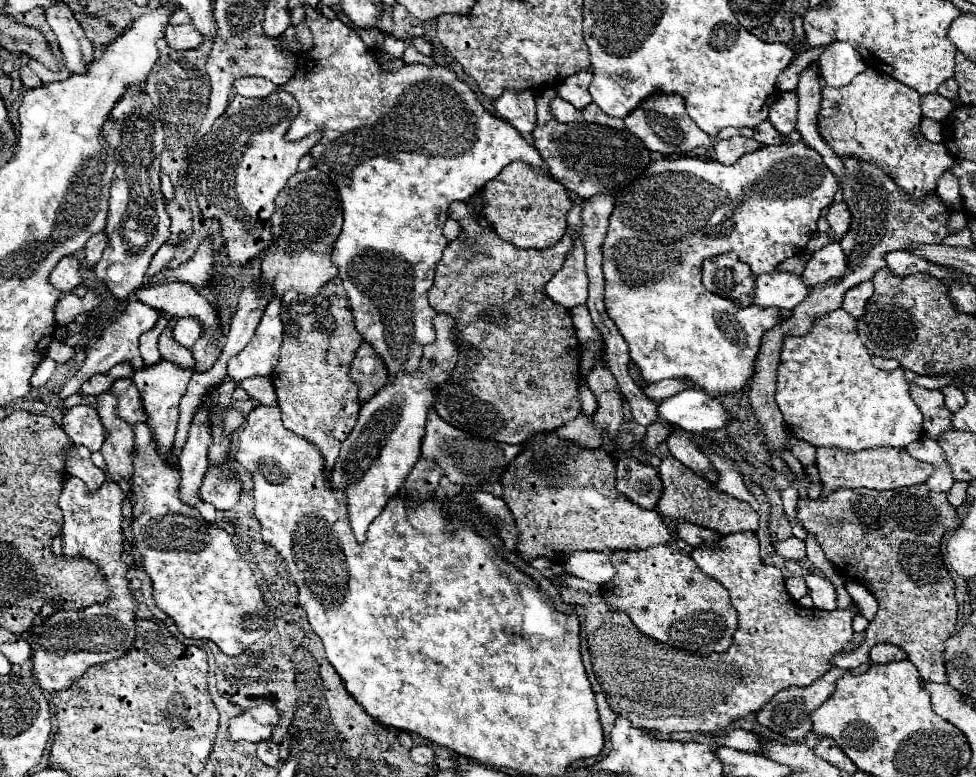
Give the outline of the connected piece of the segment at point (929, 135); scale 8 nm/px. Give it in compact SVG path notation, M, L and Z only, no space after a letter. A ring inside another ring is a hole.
M923 118L923 122L921 122L921 132L923 132L923 136L925 136L929 142L941 142L941 140L943 140L943 136L941 136L941 126L939 126L935 120Z

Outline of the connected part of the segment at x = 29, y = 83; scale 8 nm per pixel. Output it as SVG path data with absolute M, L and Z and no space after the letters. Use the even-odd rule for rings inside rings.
M29 66L21 68L21 80L23 80L23 84L27 88L39 88L39 86L43 86L43 82L37 78L37 74Z

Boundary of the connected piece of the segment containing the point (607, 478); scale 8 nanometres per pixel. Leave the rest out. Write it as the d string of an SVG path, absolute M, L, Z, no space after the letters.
M555 432L535 434L533 438L529 438L529 442L525 442L523 452L513 460L513 464L509 464L501 478L503 498L511 508L521 534L519 554L525 560L543 556L553 564L563 564L577 550L647 550L651 546L669 542L671 532L655 510L641 508L629 502L621 492L617 492L615 462L617 460L613 458L613 454L601 448L589 450L567 440L559 440Z

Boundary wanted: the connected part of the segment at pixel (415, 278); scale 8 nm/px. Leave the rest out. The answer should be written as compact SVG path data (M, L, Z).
M313 8L305 10L305 24L313 34L313 48L297 54L295 76L279 86L299 104L299 116L291 122L285 140L295 142L311 132L321 134L311 158L315 168L335 178L345 218L333 248L333 264L349 294L357 332L383 358L389 380L395 380L399 371L416 371L425 344L435 342L433 318L437 312L429 306L427 292L433 286L435 264L447 246L443 224L447 222L449 204L467 200L515 160L529 164L537 172L549 174L549 170L537 148L507 122L491 116L481 106L475 90L447 66L427 68L413 64L399 72L385 72L377 66L375 52L363 44L351 26L337 18L329 20Z

